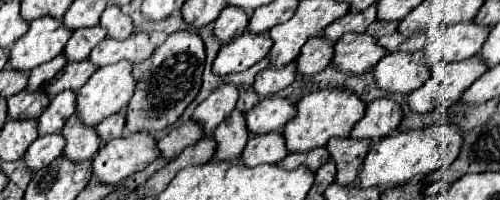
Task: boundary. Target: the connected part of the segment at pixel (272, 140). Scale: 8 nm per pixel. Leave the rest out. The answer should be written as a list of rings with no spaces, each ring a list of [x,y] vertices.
[[[268,132],[266,136],[254,136],[248,140],[240,160],[244,166],[258,166],[258,164],[276,164],[286,156],[284,138],[280,132]]]

